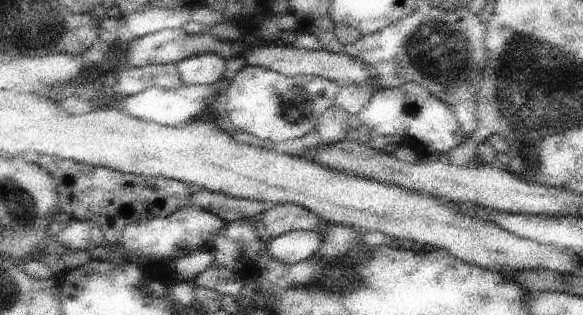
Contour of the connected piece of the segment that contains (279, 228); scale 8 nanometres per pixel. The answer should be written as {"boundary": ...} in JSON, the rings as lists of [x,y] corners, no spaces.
{"boundary":[[[295,203],[269,205],[264,211],[261,230],[268,239],[293,230],[319,230],[322,221],[311,210]]]}

